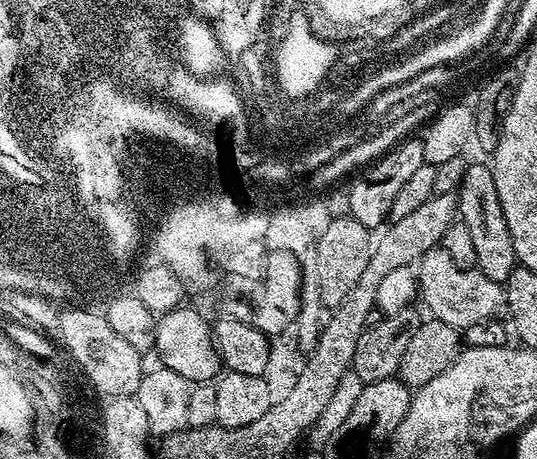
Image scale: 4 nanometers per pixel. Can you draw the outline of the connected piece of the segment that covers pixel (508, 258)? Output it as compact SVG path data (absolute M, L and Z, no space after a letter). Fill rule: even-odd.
M469 163L458 189L458 216L466 230L474 237L475 267L490 282L504 286L518 265L514 254L514 238L510 238L510 226L506 226L506 214L502 214L502 202L498 202L498 186L494 186L494 174L487 163Z

